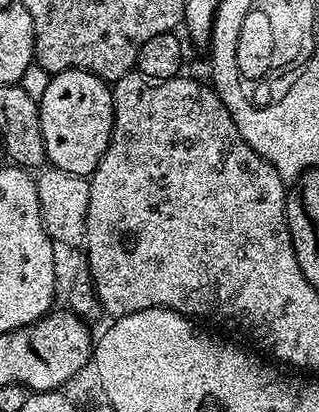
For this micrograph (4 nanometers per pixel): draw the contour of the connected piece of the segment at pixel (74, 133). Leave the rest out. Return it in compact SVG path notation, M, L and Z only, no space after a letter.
M65 70L55 74L51 77L44 96L38 99L38 111L44 136L46 162L56 170L83 176L93 174L108 148L114 123L114 92L107 82L87 70Z

